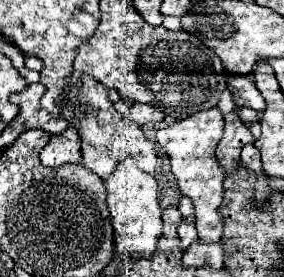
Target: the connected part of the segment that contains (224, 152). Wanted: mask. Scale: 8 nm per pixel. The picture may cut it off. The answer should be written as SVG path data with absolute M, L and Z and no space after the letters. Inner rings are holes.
M233 109L225 115L225 131L217 145L217 159L221 161L221 167L225 173L231 173L235 165L239 163L241 149L253 141L253 135L245 127L245 123L239 119L239 109Z

